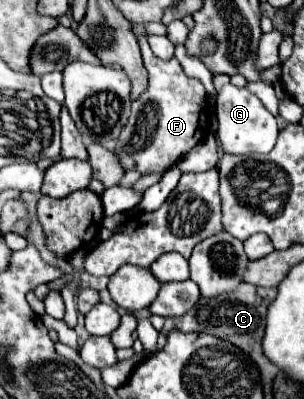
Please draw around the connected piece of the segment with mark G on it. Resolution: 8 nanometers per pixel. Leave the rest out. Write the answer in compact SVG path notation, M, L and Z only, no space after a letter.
M224 84L218 90L216 98L216 116L218 116L218 140L228 154L268 154L278 136L276 118L264 108L264 104L246 88L236 88L234 84Z

